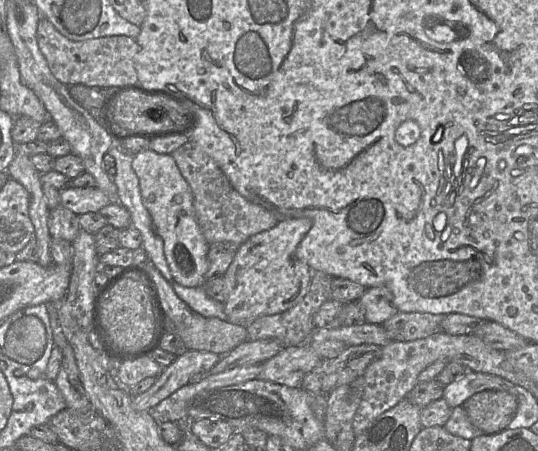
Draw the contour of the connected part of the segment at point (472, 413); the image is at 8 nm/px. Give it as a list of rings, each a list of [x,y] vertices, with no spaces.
[[[502,391],[478,392],[462,406],[471,424],[483,434],[495,434],[508,428],[518,407],[516,398]]]

